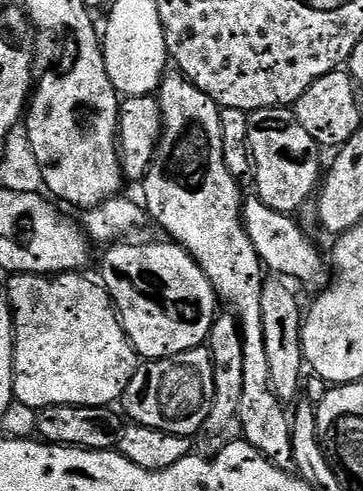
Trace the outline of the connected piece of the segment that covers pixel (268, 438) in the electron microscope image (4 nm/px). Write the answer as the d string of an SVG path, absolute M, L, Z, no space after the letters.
M180 72L166 73L161 80L161 88L159 91L159 101L161 103L161 141L157 143L157 151L153 154L153 159L146 170L143 179L143 187L145 186L145 198L143 197L143 205L147 211L148 217L153 218L166 230L168 237L177 245L183 247L190 256L197 261L199 268L202 269L210 285L213 286L213 291L216 292L218 299L222 303L225 302L232 310L238 322L241 324L241 335L243 336L243 392L241 393L241 413L239 418L240 429L245 429L243 434L244 441L250 442L256 450L260 452L271 464L275 464L280 470L292 471L293 464L293 449L291 448L291 436L289 435L289 424L291 421L290 415L276 414L273 410L268 410L269 405L274 405L275 399L268 389L253 386L253 382L262 381L263 376L267 375L267 344L263 344L263 312L261 311L261 287L263 285L263 267L259 256L255 252L255 248L251 244L251 236L247 236L245 231L245 222L241 219L241 208L243 205L243 193L239 187L238 179L234 178L233 173L227 168L227 164L223 160L223 124L221 123L221 107L217 105L216 100L211 96L207 96L207 92L199 92L199 88L195 88L195 84L191 84L185 78L185 75Z

